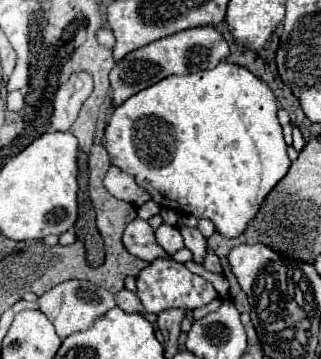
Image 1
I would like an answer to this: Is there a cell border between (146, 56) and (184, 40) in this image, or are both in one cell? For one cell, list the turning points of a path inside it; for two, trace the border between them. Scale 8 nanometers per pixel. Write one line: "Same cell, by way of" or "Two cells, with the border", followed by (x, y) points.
Same cell, by way of (145, 52)

